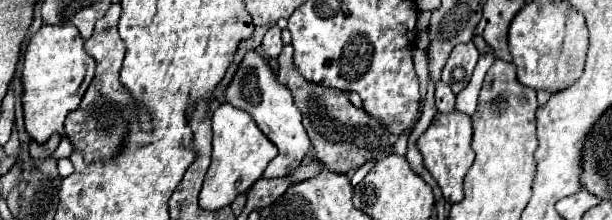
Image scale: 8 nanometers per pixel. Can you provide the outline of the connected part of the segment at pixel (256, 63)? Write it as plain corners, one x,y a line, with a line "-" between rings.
257,50
245,52
233,80
229,82
225,90
225,100
245,110
247,114
251,114
251,118
257,122
261,132
279,148
279,154
275,156
275,160
269,162
269,166
265,168
263,178
287,176
293,168
297,168
297,164
301,164
303,156
311,152
311,142
301,124
301,112
293,104
291,92
283,84
277,84
275,72
271,70
267,60

